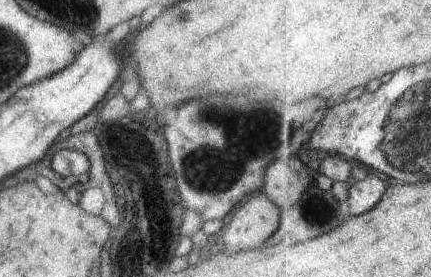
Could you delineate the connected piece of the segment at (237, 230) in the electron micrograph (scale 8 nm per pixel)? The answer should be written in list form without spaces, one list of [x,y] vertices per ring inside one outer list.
[[[263,192],[252,195],[233,212],[220,236],[222,247],[236,252],[264,246],[281,224],[281,209]]]

